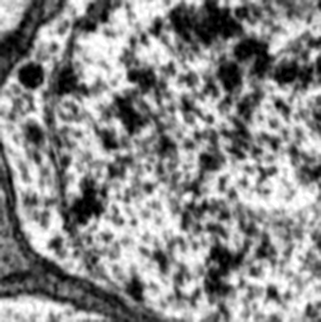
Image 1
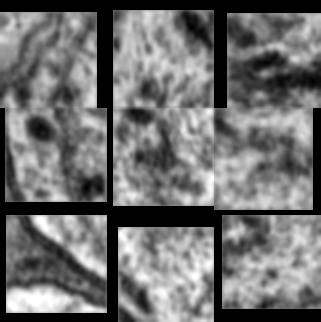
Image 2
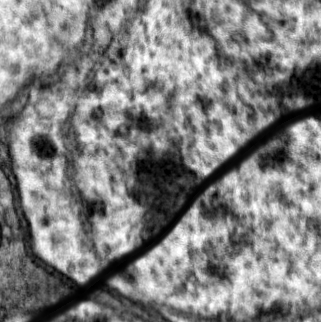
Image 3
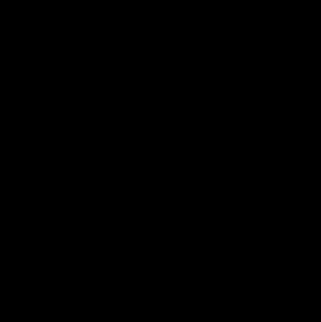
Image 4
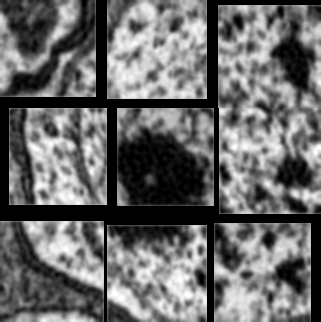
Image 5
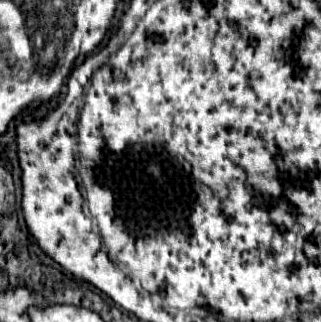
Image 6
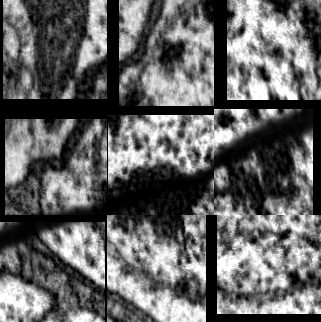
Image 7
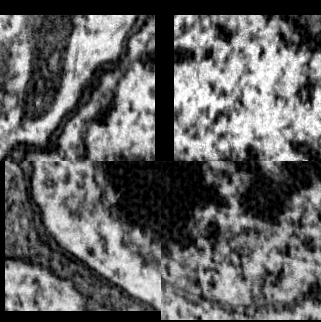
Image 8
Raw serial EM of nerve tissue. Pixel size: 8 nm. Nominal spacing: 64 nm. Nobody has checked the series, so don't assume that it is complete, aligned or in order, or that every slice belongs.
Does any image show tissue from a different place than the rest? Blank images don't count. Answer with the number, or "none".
none

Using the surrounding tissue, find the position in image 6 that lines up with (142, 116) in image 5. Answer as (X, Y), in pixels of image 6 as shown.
(137, 123)

